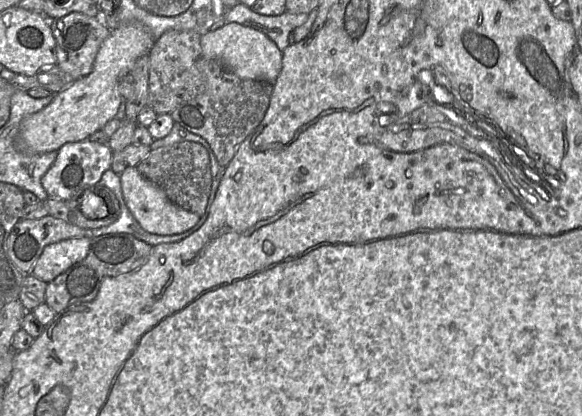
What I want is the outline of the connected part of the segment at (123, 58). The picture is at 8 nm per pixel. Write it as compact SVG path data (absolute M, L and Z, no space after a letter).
M126 24L112 30L100 46L91 73L75 81L64 91L57 93L48 106L23 119L20 125L18 149L30 154L57 152L63 145L88 140L93 133L102 131L105 124L116 117L122 103L122 97L118 91L120 78L132 71L140 57L149 55L154 44L155 40L141 24Z

